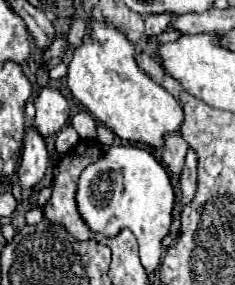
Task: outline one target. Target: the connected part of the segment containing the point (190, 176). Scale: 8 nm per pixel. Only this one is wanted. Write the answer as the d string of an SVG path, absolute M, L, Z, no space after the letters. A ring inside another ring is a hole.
M190 149L186 155L186 163L184 163L184 171L180 175L180 191L182 191L182 205L188 205L192 201L192 197L196 195L196 165L198 165L198 157L196 153Z

